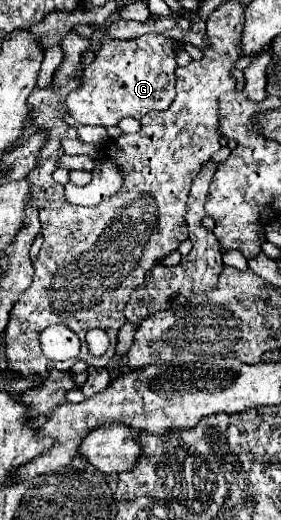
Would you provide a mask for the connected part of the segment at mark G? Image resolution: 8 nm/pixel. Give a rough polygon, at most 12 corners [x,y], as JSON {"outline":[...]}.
{"outline":[[105,40],[69,94],[73,120],[167,110],[177,40]]}

